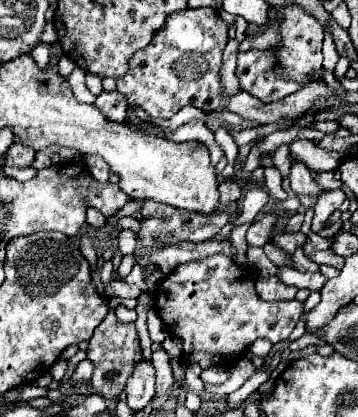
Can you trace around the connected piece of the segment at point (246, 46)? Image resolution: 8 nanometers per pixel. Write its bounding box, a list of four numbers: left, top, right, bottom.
[239,20,281,52]

